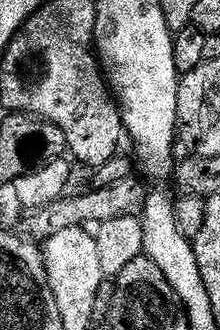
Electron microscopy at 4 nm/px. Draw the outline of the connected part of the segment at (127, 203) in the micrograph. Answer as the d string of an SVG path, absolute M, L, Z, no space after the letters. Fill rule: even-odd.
M136 176L126 180L118 180L118 184L110 184L110 188L91 191L88 206L80 198L65 196L46 208L25 213L23 215L25 217L24 223L18 227L19 233L29 242L43 244L50 240L50 236L58 236L58 232L62 232L62 228L74 228L75 226L88 228L91 227L92 221L94 221L93 223L96 221L101 223L106 220L118 220L119 218L135 218L143 211L144 202L149 195L149 191L144 190L143 184L145 185ZM96 213L98 213L97 218Z

